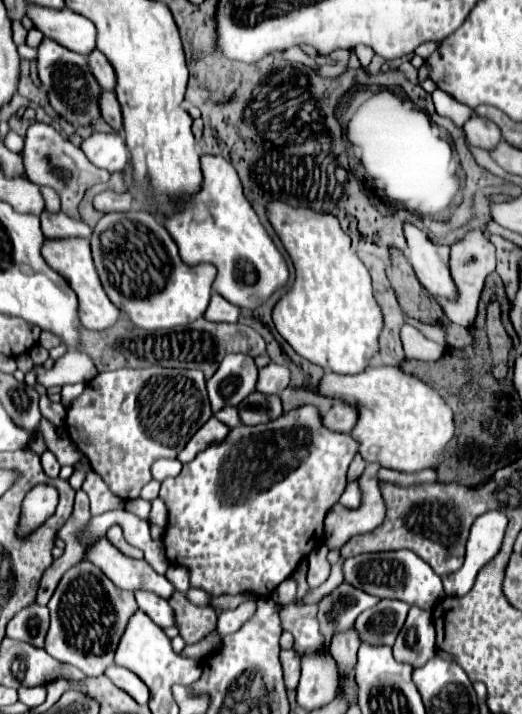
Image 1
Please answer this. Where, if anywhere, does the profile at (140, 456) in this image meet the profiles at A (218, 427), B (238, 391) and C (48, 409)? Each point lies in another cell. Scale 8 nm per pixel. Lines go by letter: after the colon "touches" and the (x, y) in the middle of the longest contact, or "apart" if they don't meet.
A: touches (192, 436)
B: touches (209, 399)
C: touches (64, 416)

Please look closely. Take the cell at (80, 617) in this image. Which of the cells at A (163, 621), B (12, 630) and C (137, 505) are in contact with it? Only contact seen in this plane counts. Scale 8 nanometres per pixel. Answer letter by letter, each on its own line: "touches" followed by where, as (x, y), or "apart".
A: touches (135, 601)
B: touches (48, 626)
C: apart

